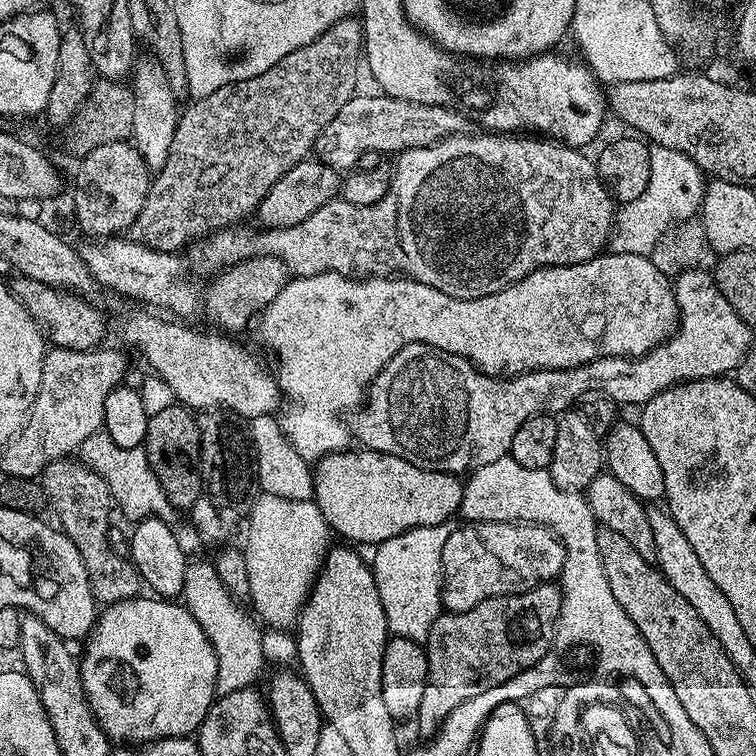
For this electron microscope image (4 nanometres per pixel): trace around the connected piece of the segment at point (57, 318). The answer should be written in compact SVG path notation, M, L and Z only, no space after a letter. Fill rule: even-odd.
M18 276L10 287L13 294L22 302L24 309L34 318L41 334L49 345L86 352L95 349L104 336L104 316L79 294L68 290L57 290L51 284L43 284L29 276ZM97 343L97 344L96 344Z

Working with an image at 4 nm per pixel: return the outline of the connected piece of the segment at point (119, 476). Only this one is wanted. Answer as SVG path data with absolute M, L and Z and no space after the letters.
M97 434L86 438L86 442L82 442L78 450L84 454L83 464L92 465L92 468L96 468L101 476L105 476L105 480L112 485L112 490L116 492L116 496L120 497L125 512L128 512L130 516L143 516L146 512L150 512L157 515L162 522L170 525L177 523L178 510L166 498L143 447L123 449L122 446L116 445L107 434Z

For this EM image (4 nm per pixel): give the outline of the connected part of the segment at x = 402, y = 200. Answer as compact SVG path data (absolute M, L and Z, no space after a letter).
M480 134L484 136L448 136L447 139L437 144L431 144L425 148L411 148L399 153L395 157L396 172L391 173L388 181L388 192L378 202L370 206L354 206L343 202L333 202L314 210L310 218L298 222L294 226L285 228L261 227L260 232L251 232L245 226L233 226L221 228L219 232L204 237L191 245L192 252L191 267L197 268L200 272L219 273L221 270L231 268L233 264L241 264L243 260L254 259L255 256L273 256L278 262L284 264L284 269L293 277L314 276L323 272L337 272L342 276L353 278L364 278L369 274L386 276L399 274L410 280L417 280L434 290L442 290L442 294L450 294L450 298L462 298L473 300L474 298L486 298L490 294L498 294L498 290L506 290L514 282L526 278L539 268L561 268L567 264L581 264L587 260L593 260L596 256L605 251L612 235L614 223L614 200L604 188L599 178L597 165L587 160L583 151L577 150L563 142L557 142L551 138L532 138L536 140L519 140L521 137L516 134Z

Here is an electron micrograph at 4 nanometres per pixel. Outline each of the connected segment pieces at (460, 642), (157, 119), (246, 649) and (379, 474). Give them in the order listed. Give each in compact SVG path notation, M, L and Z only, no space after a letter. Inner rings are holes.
M487 600L465 612L445 611L431 624L426 641L428 678L422 694L418 713L420 728L429 734L435 733L444 720L462 702L481 696L494 684L505 683L517 672L533 666L530 662L498 662L494 650L498 650L495 638L480 638L480 622L484 626L496 624L496 610L500 602Z
M155 58L147 59L137 59L130 73L130 87L134 98L134 126L130 140L143 158L145 169L159 170L166 166L170 142L174 142L178 98L170 90L170 82L166 82L166 74L160 63Z
M196 560L187 565L184 571L184 591L182 603L189 614L202 626L206 638L212 643L212 649L218 662L216 690L220 696L253 687L260 671L266 668L262 648L261 629L256 629L257 621L247 616L239 608L237 601L218 578L215 563ZM256 623L256 624L255 624Z
M359 450L360 452L331 452L329 456L315 461L312 477L315 488L314 501L324 515L328 527L338 537L345 536L353 545L386 542L396 535L416 527L434 527L453 519L460 512L464 485L451 472L431 472L414 466L394 454Z

